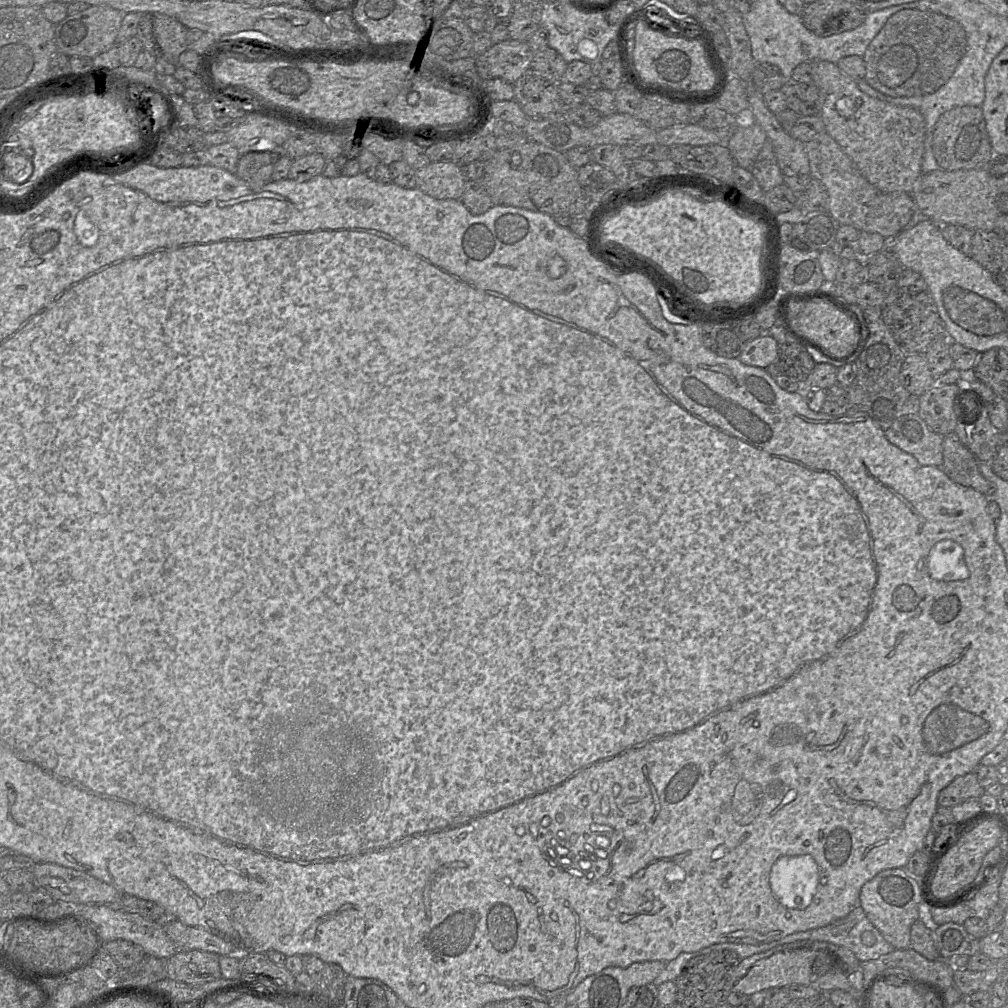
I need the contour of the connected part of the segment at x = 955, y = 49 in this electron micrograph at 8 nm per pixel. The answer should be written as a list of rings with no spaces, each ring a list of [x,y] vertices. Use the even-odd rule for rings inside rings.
[[[903,9],[891,15],[868,45],[863,60],[864,80],[891,97],[931,94],[954,73],[966,51],[966,32],[960,23],[939,13]]]

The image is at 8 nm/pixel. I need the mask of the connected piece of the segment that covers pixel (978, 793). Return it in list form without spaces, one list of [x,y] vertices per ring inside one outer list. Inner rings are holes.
[[[975,772],[955,778],[938,795],[938,806],[952,808],[967,800],[978,800],[985,793]]]

